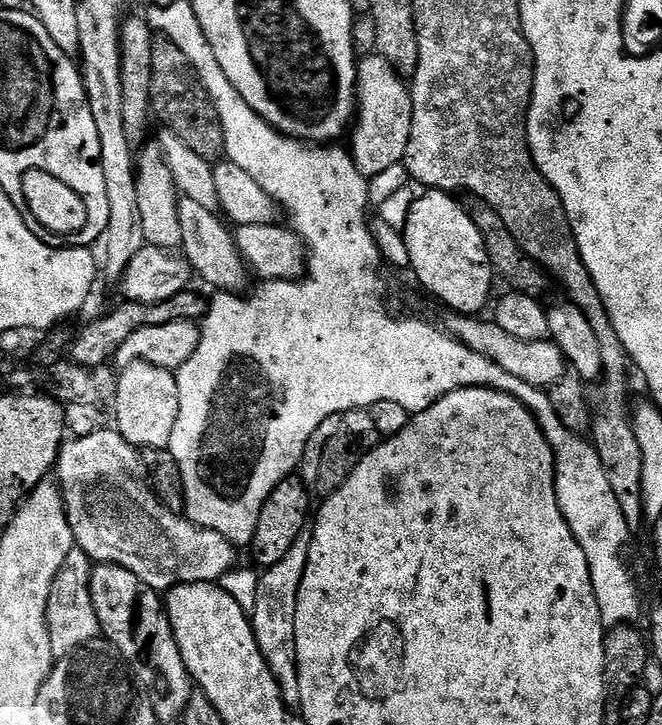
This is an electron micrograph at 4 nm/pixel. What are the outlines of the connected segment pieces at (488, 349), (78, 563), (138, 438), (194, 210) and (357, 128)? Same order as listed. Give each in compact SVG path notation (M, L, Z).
M452 314L449 317L448 324L446 323L446 330L455 340L462 342L470 350L478 350L478 354L498 362L498 366L502 366L502 370L507 370L510 374L514 374L514 378L522 378L522 382L530 382L530 386L545 390L553 388L569 371L568 361L564 359L562 350L551 338L535 340L534 342L522 342L522 338L514 338L514 334L506 334L506 330L502 330L502 326L498 326L491 319L480 320L484 318L477 318L472 314Z
M74 546L70 554L66 554L66 562L62 562L62 570L58 570L54 578L48 603L48 633L53 657L68 656L101 635L100 622L90 594L93 567L93 560L81 548Z
M134 362L119 369L115 427L137 450L167 448L174 422L178 422L178 382L173 369L154 366L150 362Z
M185 199L180 201L178 218L182 222L182 254L192 265L193 273L199 279L201 276L206 283L213 284L213 289L239 293L243 289L240 287L250 277L250 272L244 259L240 257L236 237L230 231L229 225L216 212L206 210L206 206Z
M369 54L356 65L356 103L350 155L362 175L375 178L404 159L412 129L412 89L387 58Z

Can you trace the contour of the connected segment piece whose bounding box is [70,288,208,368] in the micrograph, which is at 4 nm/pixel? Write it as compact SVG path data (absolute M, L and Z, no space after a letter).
M184 289L166 302L134 303L123 301L110 314L88 323L74 336L70 346L70 358L77 364L88 368L99 368L107 365L135 330L145 329L146 326L160 326L176 321L201 321L208 313L208 300L200 297L191 289Z

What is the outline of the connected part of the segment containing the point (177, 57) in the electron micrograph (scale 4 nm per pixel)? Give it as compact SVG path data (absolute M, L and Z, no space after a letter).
M163 34L157 35L153 42L153 81L150 84L150 98L155 119L160 119L167 131L182 138L182 142L186 142L186 146L190 146L190 150L194 150L198 158L216 162L225 155L224 127L212 104L210 94L196 75L186 54Z

